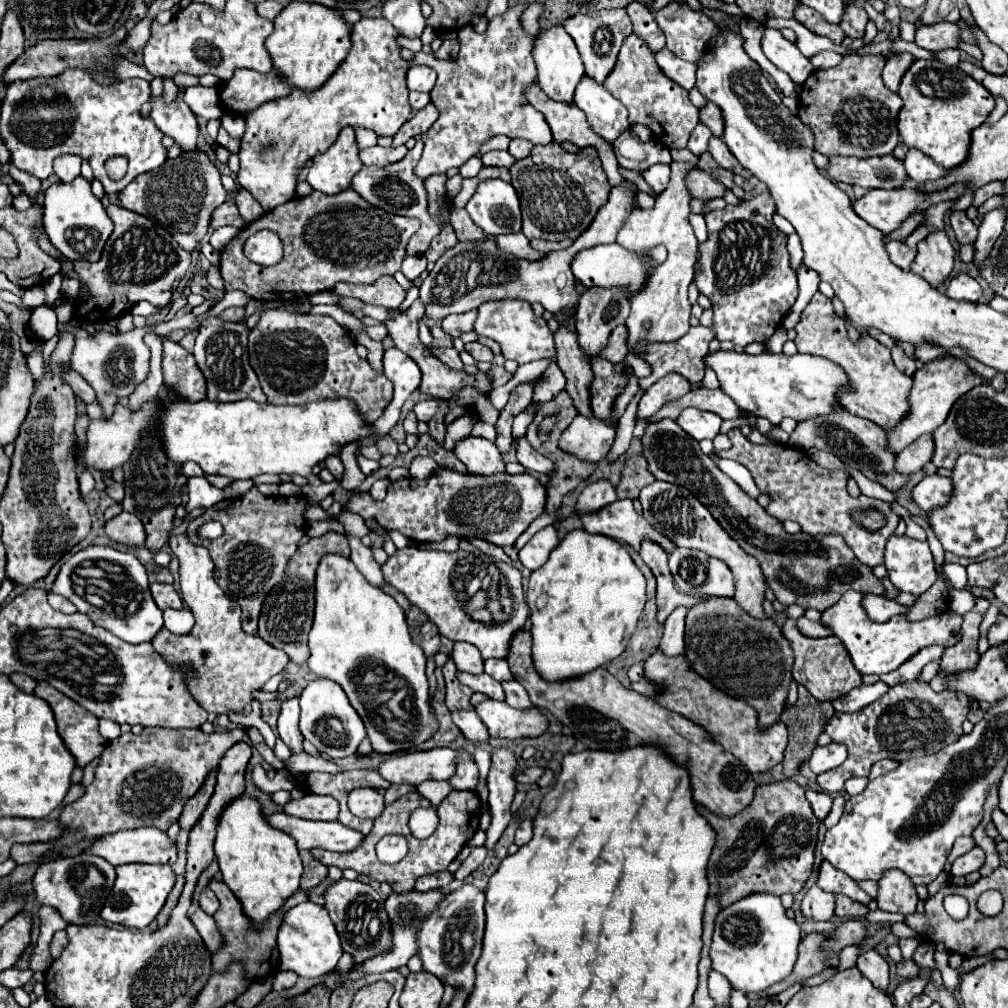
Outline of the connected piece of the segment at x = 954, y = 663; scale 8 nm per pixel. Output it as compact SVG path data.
M978 597L974 609L964 615L960 643L956 643L950 649L944 649L944 653L942 653L942 671L946 671L948 675L970 671L976 667L976 663L980 659L978 657L978 637L980 637L978 627L982 623L982 617L988 607L990 607L990 603L982 597Z

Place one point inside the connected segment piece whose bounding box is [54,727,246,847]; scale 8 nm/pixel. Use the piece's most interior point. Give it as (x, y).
(143, 780)

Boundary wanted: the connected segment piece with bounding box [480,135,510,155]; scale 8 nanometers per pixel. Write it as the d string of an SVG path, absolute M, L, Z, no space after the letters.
M498 135L496 139L490 139L488 143L484 143L484 147L480 149L480 153L484 155L484 153L488 153L488 151L494 151L494 149L508 149L508 143L510 143L510 139L508 139L508 137L504 137L504 135Z

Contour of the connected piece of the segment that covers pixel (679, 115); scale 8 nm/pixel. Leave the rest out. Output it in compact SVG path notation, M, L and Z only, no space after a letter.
M636 33L624 39L616 67L604 81L604 87L630 111L630 123L640 123L652 129L656 141L668 149L684 149L692 129L700 121L700 111L690 103L688 91L676 85L666 75L660 75L654 53Z

